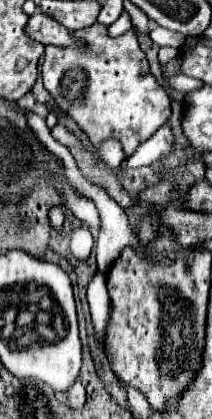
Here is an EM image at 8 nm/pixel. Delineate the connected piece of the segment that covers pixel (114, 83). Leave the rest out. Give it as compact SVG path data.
M94 23L74 31L74 37L86 41L88 47L84 51L76 51L74 47L46 47L42 63L44 89L54 97L56 105L78 123L94 147L116 139L122 143L124 155L130 157L140 143L150 139L150 135L170 119L170 97L150 73L134 31L112 39L106 35L104 25Z

